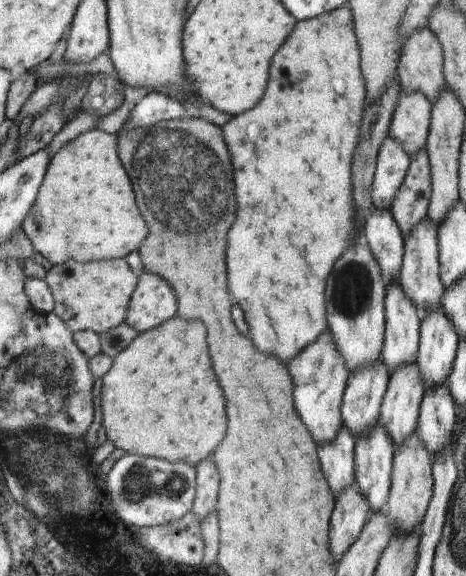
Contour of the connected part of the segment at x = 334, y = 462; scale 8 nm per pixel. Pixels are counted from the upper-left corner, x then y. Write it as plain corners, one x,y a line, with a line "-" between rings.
342,426
338,429
335,441
318,444
318,446
322,446
322,466
326,466
326,478
330,478
330,486
334,486
334,498
336,498
336,494
345,486
355,482
356,438
347,426

